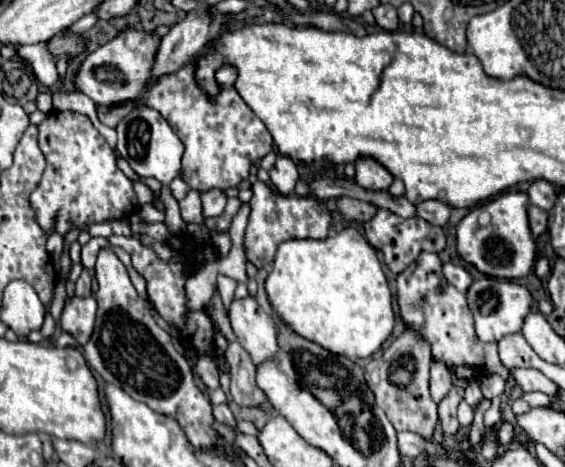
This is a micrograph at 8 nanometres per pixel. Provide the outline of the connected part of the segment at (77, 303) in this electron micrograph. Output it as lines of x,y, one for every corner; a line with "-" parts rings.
72,296
64,310
62,310
62,318
60,318
60,326
62,330
70,332
78,344
86,344
86,340
90,338
90,332
94,330
94,316
96,316
96,300
94,296

